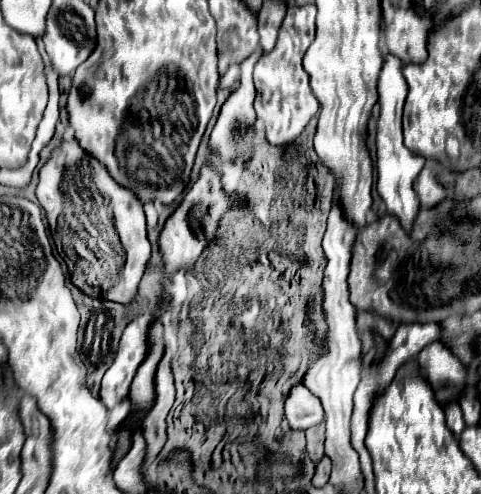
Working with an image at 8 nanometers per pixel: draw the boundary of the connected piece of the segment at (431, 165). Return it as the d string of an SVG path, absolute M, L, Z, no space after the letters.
M427 161L425 169L421 171L421 175L415 181L415 191L421 199L421 207L437 205L445 199L445 189L437 181L437 169L439 169L437 161Z

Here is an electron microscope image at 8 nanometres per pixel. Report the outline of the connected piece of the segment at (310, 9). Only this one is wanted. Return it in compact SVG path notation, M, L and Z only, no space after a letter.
M289 3L285 19L279 29L275 49L269 55L263 55L255 65L255 89L257 89L255 111L265 123L267 139L271 145L283 147L295 141L305 129L305 125L319 111L317 97L313 97L313 91L309 87L309 75L301 65L303 55L315 37L315 15L317 7L314 3L306 5Z

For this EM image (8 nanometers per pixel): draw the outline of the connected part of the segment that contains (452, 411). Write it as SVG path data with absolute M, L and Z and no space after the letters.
M453 401L453 403L449 403L449 405L445 407L445 417L447 417L447 427L449 427L449 431L453 431L453 435L459 439L461 431L465 429L465 423L463 423L461 407L459 407L457 401Z

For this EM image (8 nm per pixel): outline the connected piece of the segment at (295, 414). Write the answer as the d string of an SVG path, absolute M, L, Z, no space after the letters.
M297 383L291 387L285 399L285 417L291 431L307 431L309 427L323 421L325 411L321 407L321 401L313 397L313 393L305 389L305 385Z

